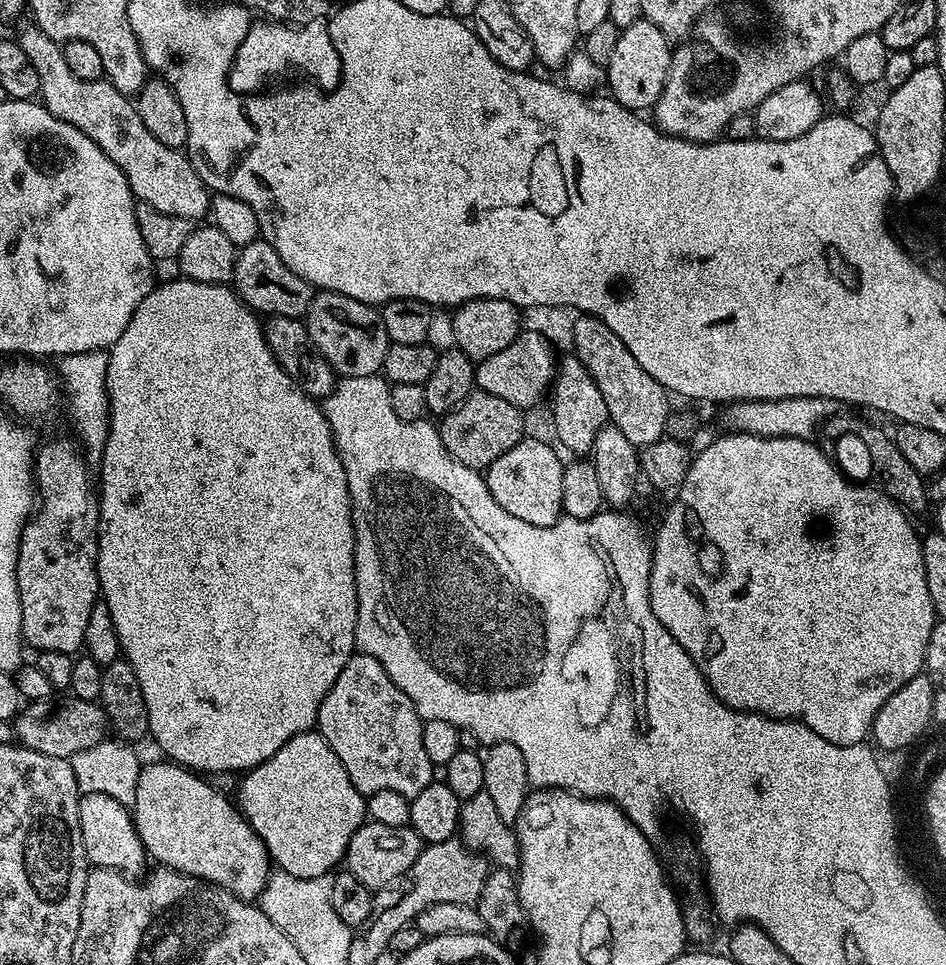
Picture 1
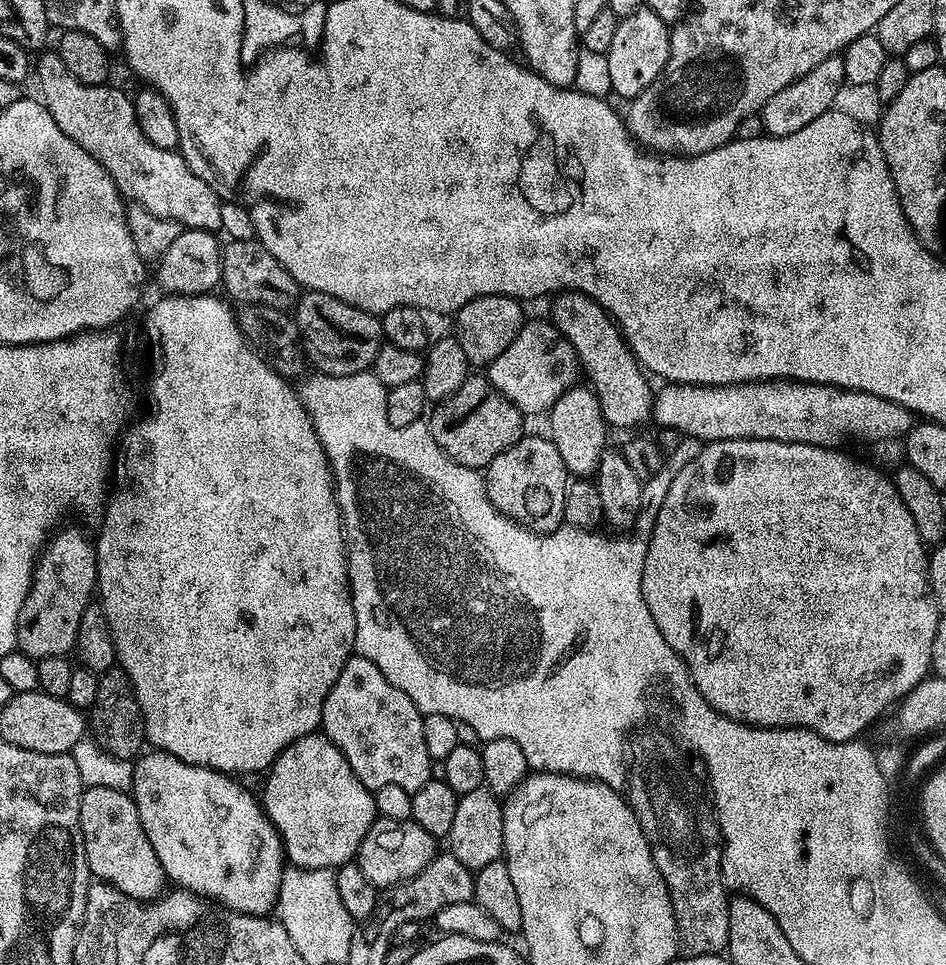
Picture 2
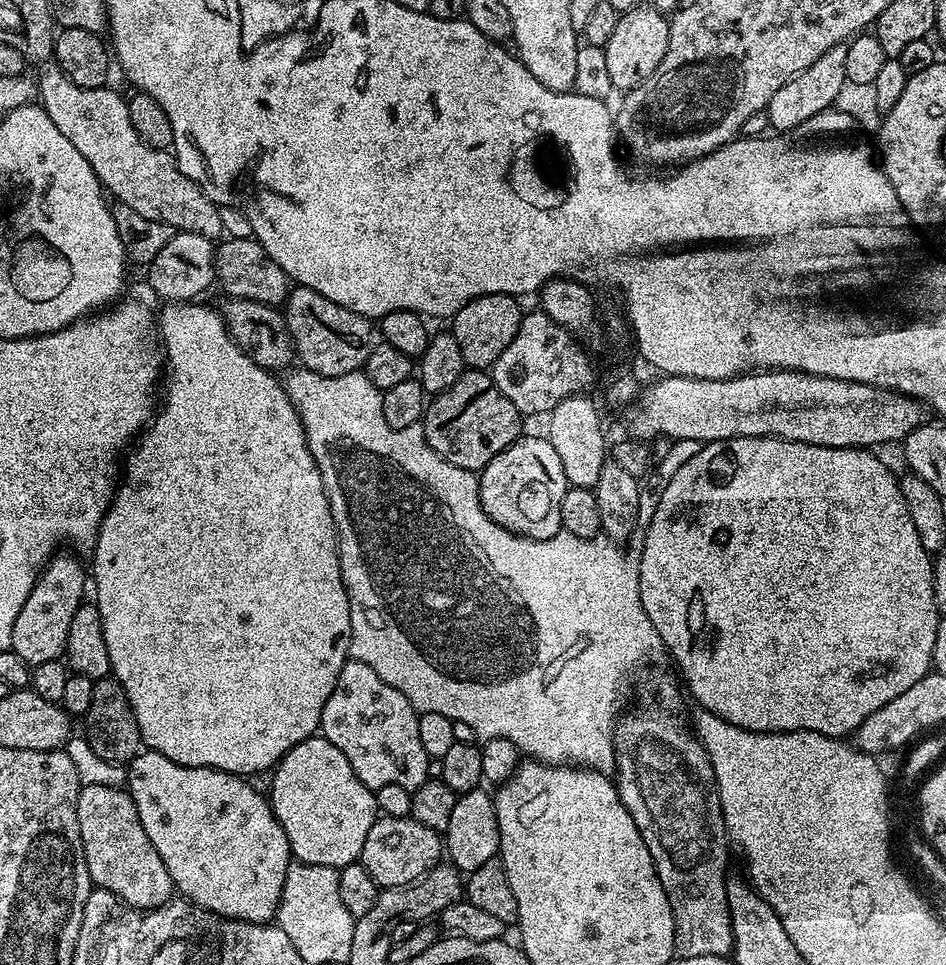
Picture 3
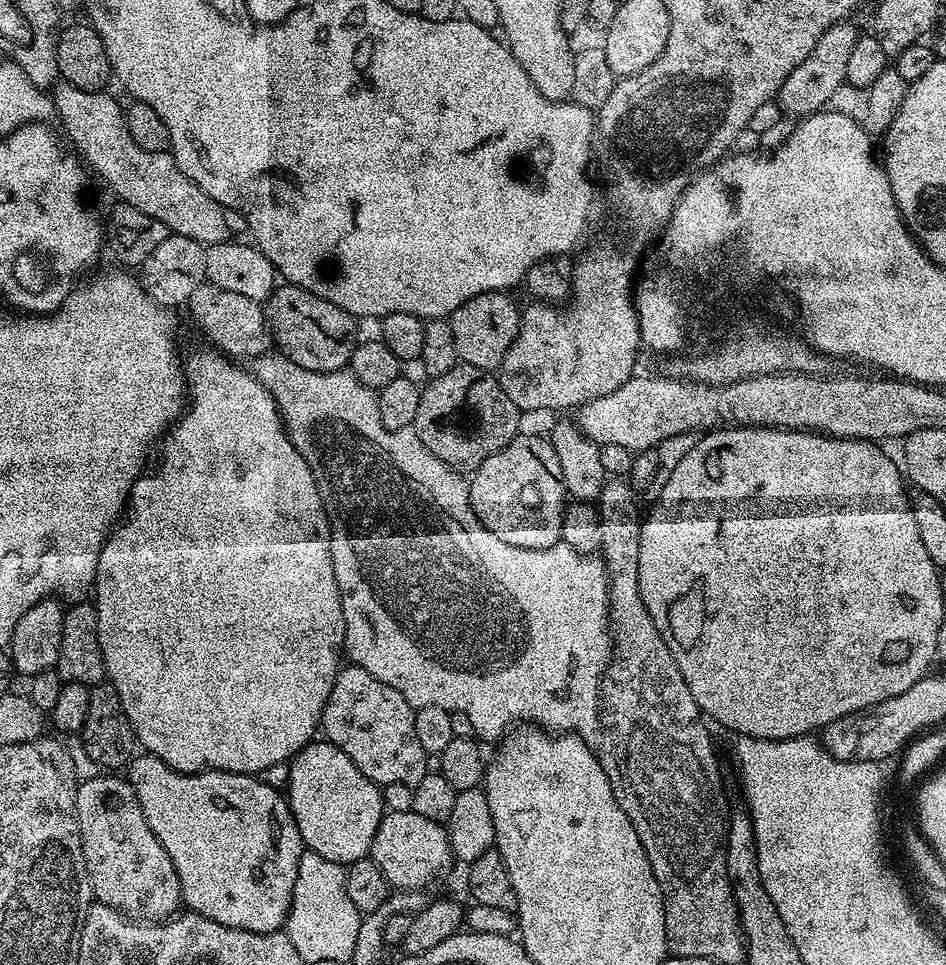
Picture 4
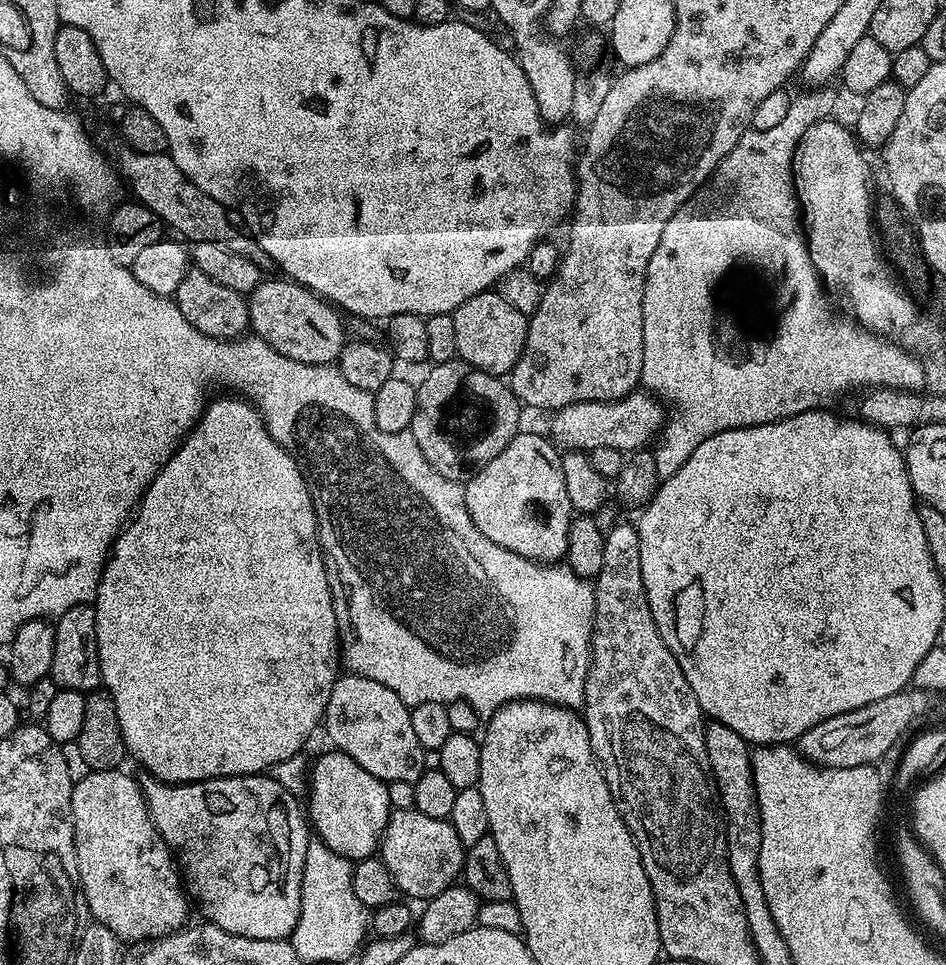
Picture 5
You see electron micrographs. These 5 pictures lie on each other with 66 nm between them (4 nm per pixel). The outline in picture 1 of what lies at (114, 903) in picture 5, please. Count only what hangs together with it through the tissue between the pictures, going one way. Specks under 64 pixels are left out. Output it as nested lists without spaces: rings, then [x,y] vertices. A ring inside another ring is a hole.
[[[83,793],[78,810],[78,826],[82,830],[82,846],[88,855],[89,865],[98,868],[115,868],[117,872],[136,874],[146,861],[144,843],[136,832],[131,811],[110,794]]]

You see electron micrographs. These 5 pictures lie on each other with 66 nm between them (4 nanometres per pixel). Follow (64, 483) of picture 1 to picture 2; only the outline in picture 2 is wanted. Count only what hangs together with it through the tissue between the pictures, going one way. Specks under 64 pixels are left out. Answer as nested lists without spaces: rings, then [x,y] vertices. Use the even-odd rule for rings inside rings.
[[[64,528],[43,545],[31,575],[32,584],[18,614],[17,649],[35,661],[68,656],[76,646],[78,622],[82,622],[82,614],[97,591],[95,543],[76,528]]]

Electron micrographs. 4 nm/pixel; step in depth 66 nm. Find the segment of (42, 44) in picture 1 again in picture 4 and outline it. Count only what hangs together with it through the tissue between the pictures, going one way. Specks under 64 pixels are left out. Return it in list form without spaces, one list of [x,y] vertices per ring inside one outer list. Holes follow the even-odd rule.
[[[60,82],[51,89],[52,107],[55,119],[60,119],[68,140],[84,155],[84,160],[112,187],[117,201],[158,218],[167,226],[173,236],[190,238],[201,246],[221,244],[229,239],[226,222],[229,213],[206,190],[200,188],[197,181],[186,178],[176,165],[171,151],[151,152],[142,150],[130,138],[126,130],[124,108],[107,91],[87,92],[78,90],[78,86]]]

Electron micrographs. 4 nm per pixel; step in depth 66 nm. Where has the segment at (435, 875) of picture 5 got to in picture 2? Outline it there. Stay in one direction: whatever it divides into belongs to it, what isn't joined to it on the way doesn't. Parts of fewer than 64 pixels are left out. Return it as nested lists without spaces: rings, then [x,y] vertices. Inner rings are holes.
[[[377,818],[366,838],[362,838],[362,846],[357,850],[354,862],[376,889],[383,890],[418,875],[438,855],[436,844],[437,837],[427,833],[413,819],[394,821]]]

